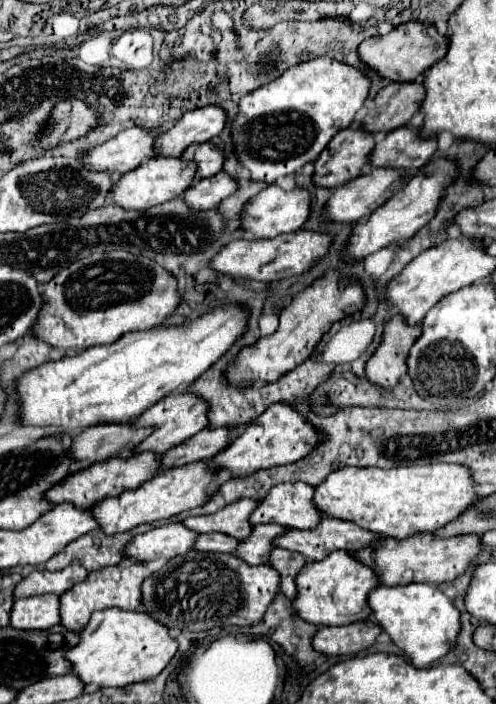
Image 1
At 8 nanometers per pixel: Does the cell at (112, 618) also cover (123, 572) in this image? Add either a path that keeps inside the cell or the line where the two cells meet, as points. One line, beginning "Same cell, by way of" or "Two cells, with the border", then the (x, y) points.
Two cells, with the border (79, 633), (90, 620), (91, 612), (109, 609), (110, 607), (117, 607), (119, 610), (124, 611), (139, 612)

